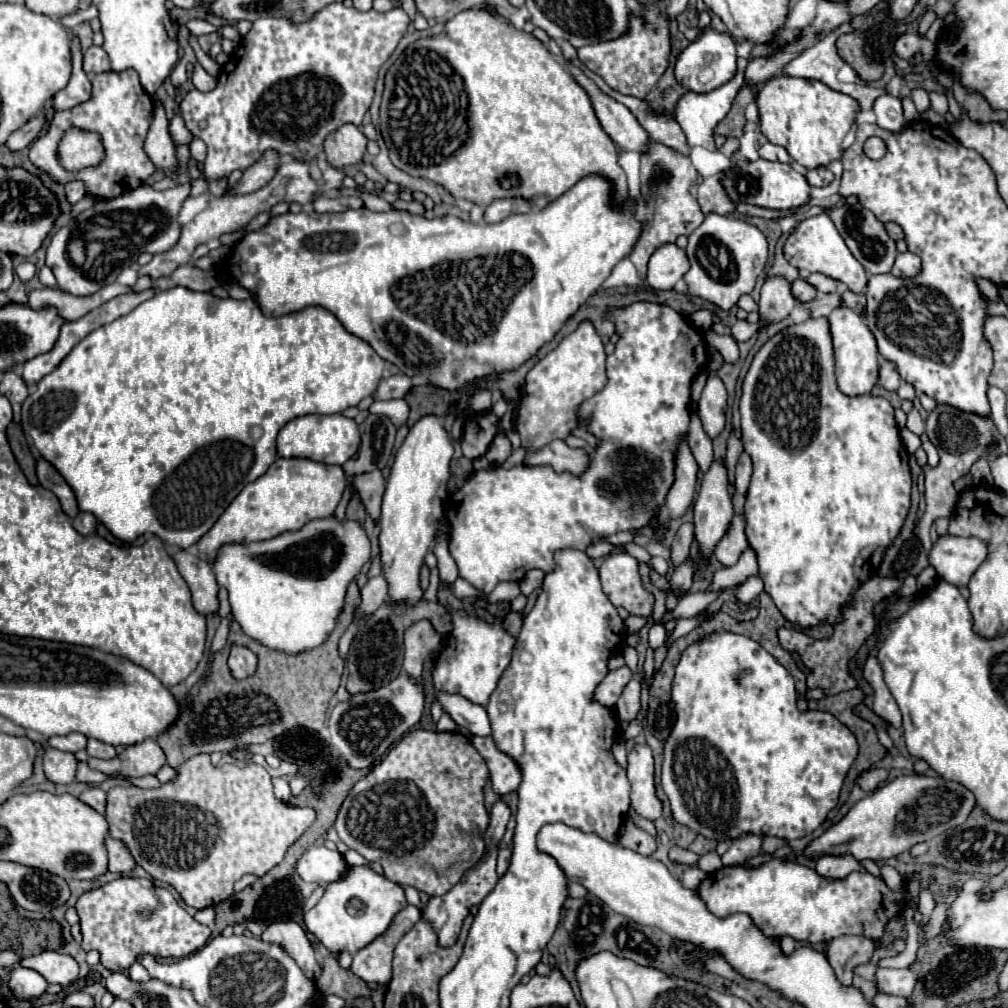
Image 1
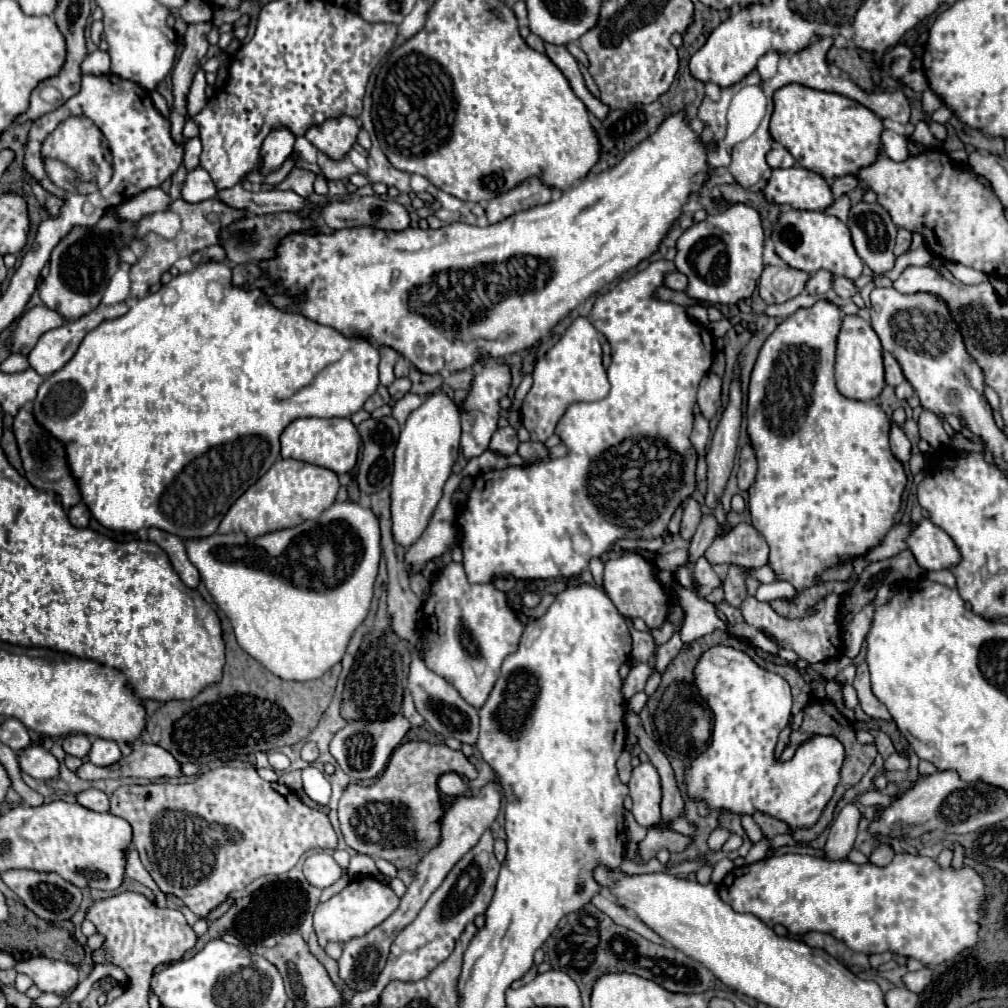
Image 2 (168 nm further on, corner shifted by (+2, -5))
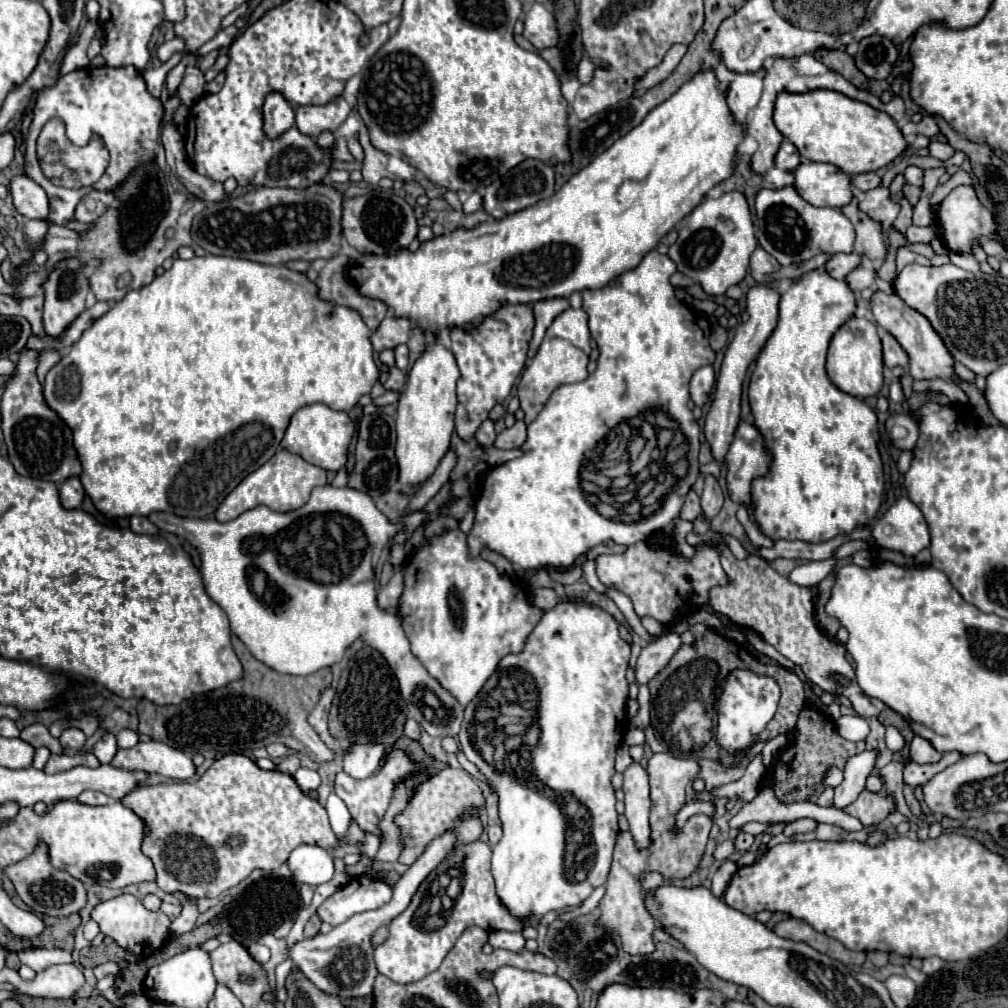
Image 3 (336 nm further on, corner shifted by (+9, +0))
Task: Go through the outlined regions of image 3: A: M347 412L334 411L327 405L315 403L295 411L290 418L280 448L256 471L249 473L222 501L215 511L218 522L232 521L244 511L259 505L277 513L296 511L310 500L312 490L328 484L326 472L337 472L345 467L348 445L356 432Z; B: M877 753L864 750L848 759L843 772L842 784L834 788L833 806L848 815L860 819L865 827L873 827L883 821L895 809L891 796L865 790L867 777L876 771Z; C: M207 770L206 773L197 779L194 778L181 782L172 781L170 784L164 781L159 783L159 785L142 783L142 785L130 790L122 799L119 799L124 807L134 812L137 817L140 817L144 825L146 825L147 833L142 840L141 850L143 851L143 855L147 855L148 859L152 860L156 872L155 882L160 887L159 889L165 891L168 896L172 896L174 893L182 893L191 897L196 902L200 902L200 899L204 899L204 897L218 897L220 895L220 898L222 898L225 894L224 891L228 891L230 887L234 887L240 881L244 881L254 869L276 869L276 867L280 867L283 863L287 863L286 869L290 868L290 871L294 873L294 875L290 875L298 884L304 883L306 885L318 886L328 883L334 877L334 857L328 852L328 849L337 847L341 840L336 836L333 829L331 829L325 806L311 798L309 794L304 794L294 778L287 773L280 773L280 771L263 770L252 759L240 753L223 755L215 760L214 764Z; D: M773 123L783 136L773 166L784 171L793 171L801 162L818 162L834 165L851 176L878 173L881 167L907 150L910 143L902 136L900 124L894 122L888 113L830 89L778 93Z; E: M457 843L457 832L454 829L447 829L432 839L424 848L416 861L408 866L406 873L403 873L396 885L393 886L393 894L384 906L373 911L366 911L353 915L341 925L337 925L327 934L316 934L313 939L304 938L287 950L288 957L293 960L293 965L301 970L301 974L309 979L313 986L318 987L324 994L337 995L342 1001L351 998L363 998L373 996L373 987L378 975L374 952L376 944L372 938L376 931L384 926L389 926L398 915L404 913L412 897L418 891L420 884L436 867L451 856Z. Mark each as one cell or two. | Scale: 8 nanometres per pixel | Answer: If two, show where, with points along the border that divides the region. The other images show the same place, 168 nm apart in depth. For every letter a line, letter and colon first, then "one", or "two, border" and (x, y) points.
A: two, border (280, 448), (299, 454), (305, 460), (321, 466), (326, 471)
B: two, border (865, 790), (854, 800), (843, 809)
C: two, border (327, 850), (322, 846), (303, 843), (287, 857), (287, 862)
D: two, border (783, 138), (796, 149), (801, 161)
E: one

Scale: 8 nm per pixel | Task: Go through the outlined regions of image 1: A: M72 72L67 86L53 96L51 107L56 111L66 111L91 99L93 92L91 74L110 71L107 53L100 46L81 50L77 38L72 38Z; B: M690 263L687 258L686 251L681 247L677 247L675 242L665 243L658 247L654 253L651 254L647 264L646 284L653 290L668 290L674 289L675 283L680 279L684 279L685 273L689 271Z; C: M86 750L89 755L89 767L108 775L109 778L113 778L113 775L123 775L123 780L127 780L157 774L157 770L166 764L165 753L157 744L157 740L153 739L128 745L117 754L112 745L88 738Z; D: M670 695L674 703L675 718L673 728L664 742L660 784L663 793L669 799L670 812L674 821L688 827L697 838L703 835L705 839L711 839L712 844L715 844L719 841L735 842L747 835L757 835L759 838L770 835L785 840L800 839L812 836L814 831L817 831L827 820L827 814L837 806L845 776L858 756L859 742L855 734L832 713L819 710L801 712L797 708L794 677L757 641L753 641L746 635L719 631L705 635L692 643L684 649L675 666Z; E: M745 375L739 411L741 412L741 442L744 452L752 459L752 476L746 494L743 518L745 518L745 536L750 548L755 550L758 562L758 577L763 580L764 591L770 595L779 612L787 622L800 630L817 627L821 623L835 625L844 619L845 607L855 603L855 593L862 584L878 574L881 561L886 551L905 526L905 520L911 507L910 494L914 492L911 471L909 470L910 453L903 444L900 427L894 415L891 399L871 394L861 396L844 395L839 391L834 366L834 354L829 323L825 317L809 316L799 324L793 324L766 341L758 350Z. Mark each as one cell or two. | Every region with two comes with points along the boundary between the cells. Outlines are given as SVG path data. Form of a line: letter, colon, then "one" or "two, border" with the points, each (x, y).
A: two, border (82, 50), (81, 68), (89, 76)
B: one
C: two, border (116, 755), (111, 758), (89, 758)
D: one
E: one

